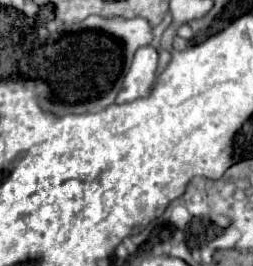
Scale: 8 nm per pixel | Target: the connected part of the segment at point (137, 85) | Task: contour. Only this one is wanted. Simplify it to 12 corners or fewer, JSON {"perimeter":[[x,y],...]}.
{"perimeter":[[141,47],[117,95],[129,103],[149,95],[159,51]]}

